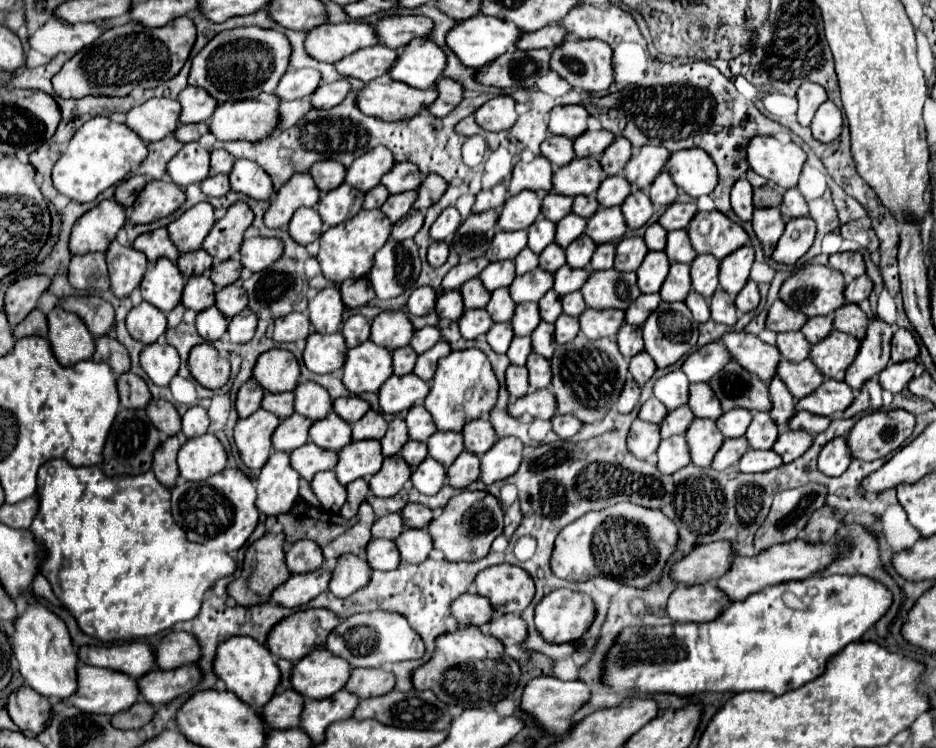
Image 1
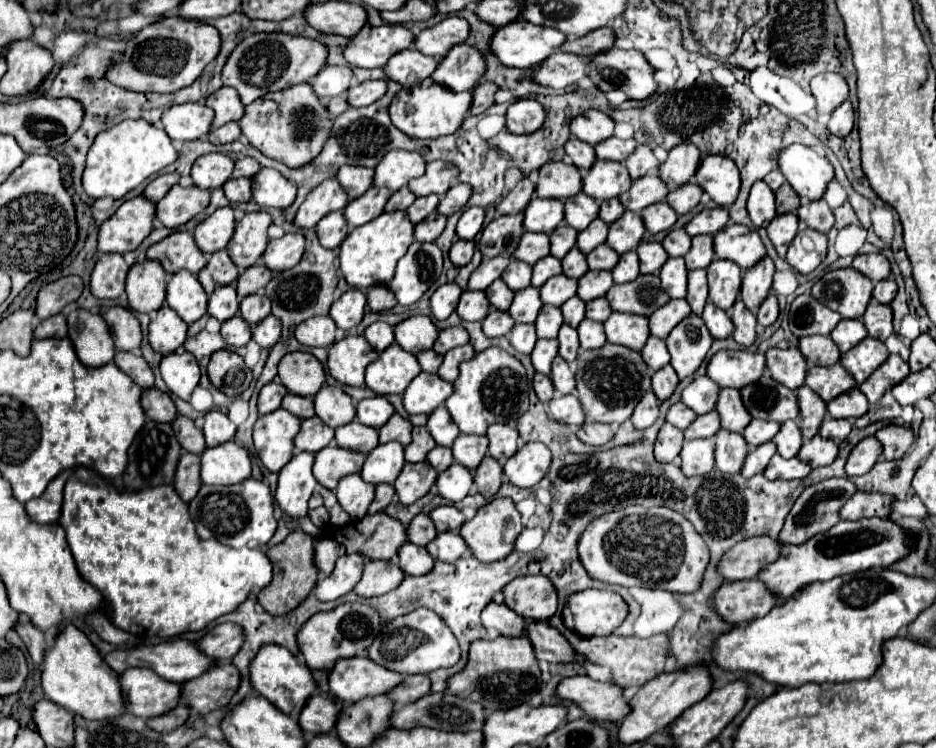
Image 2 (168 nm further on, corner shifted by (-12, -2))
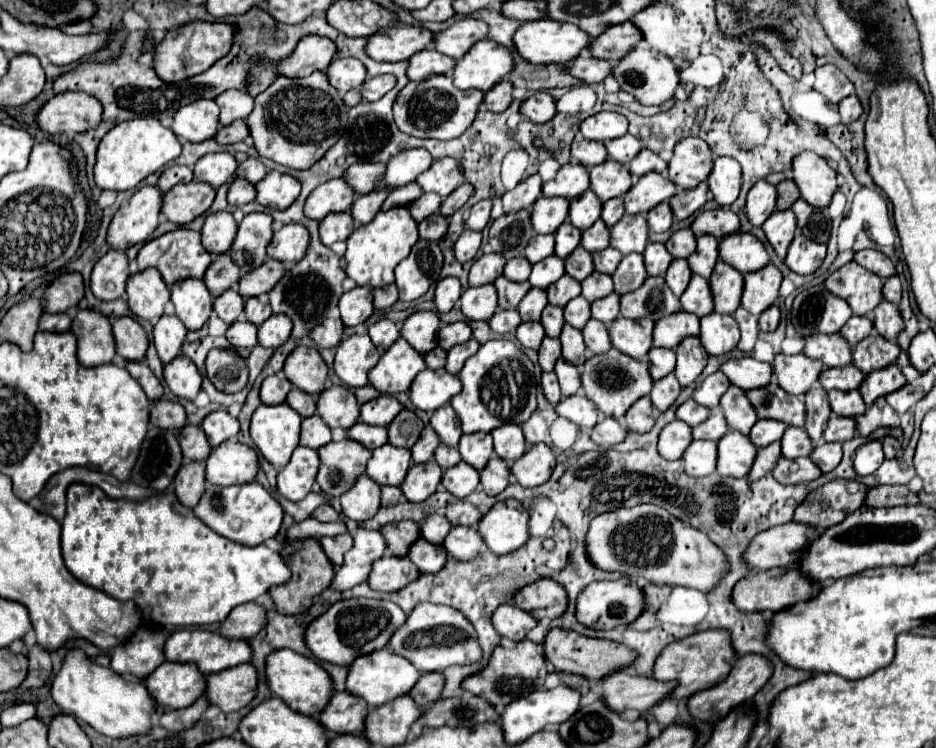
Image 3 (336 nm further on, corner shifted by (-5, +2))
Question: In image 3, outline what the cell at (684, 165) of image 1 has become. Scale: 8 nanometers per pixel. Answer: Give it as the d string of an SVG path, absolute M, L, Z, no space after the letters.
M717 158L709 176L709 190L721 206L733 204L741 190L741 164L733 158Z

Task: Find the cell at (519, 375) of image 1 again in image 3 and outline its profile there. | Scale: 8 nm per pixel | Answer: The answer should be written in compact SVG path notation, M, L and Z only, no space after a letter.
M545 372L543 374L543 392L545 392L545 398L551 404L557 404L561 400L561 390L559 390L559 382L557 382L555 372Z

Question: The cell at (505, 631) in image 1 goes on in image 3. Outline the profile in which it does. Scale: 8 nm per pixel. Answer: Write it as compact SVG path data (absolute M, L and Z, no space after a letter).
M553 628L545 638L545 656L555 666L557 672L577 674L577 676L583 676L587 680L603 680L609 674L633 664L637 658L637 652L619 644L619 642L613 642L613 640L587 638L587 636L577 634L573 630Z

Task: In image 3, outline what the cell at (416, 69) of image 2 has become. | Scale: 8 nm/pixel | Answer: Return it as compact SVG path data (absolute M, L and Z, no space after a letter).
M427 48L411 58L407 76L409 80L425 80L431 78L433 74L447 74L449 70L453 70L455 64L457 60L437 52L435 48Z

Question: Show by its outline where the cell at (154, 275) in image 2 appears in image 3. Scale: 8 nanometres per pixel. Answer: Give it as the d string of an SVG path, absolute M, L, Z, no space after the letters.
M147 268L143 272L137 272L127 282L127 294L129 294L129 310L141 318L141 320L157 320L165 312L165 304L169 302L169 290L157 274L157 270Z

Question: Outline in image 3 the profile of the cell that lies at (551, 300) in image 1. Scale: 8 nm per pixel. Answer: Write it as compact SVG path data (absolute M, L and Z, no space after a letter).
M583 296L573 298L563 310L565 310L565 322L579 330L583 330L583 326L591 318L591 302L587 302Z

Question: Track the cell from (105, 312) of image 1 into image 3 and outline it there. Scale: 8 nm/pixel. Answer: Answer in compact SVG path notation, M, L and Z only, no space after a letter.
M119 318L113 322L113 334L117 342L117 354L127 362L139 362L145 358L149 338L135 318Z

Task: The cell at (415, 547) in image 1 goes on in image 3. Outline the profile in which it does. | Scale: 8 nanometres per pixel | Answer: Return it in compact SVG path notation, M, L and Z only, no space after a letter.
M455 526L449 532L449 536L445 538L445 542L443 542L447 554L457 558L457 560L473 560L473 558L477 558L477 552L481 552L483 544L485 542L477 534L477 530L467 528L467 526Z

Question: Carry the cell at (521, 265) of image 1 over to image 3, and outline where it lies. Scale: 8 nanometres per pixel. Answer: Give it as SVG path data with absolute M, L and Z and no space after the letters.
M549 256L533 266L529 282L531 282L531 286L545 290L553 282L557 282L563 274L565 274L565 260L561 260L557 256Z

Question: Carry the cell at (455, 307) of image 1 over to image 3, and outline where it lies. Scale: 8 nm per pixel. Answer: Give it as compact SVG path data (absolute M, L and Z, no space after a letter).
M493 284L467 288L461 296L461 310L469 320L489 320L497 310L497 290Z

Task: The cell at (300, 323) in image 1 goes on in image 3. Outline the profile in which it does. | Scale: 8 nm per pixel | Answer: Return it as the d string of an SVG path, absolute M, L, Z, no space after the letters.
M327 318L323 320L317 328L313 328L311 332L311 338L315 340L317 346L321 348L335 348L341 344L341 334L343 334L345 326L341 320L333 320L333 318Z

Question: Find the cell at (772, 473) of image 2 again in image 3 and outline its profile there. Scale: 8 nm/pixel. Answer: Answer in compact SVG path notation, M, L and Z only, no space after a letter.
M779 458L779 462L773 468L773 478L781 484L805 484L811 480L817 480L823 472L817 464L813 464L809 458Z

